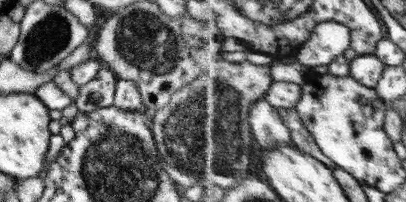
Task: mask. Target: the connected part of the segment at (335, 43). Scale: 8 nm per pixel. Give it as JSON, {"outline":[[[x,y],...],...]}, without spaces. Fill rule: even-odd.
{"outline":[[[338,22],[321,23],[298,52],[298,63],[308,67],[329,66],[337,57],[345,55],[352,46],[353,31]]]}

